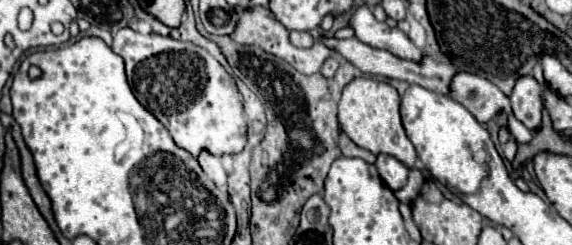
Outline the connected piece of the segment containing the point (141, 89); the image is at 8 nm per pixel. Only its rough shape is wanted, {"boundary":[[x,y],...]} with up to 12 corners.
{"boundary":[[126,27],[136,99],[194,157],[242,151],[242,95],[206,49]]}

